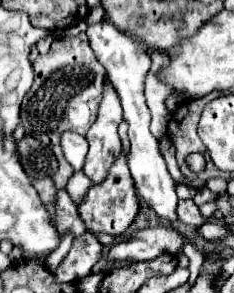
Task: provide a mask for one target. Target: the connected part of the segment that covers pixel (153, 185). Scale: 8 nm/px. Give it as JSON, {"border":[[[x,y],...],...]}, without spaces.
{"border":[[[96,23],[96,25],[88,25],[86,35],[90,39],[90,47],[94,49],[98,61],[104,65],[106,75],[110,79],[110,83],[114,85],[120,101],[122,101],[122,109],[124,109],[124,119],[128,121],[128,139],[130,139],[130,155],[128,155],[128,169],[132,173],[136,191],[140,193],[140,197],[146,201],[148,207],[152,207],[160,217],[170,219],[172,223],[178,221],[176,217],[176,203],[178,203],[178,195],[174,189],[174,179],[170,177],[164,157],[160,155],[158,149],[158,139],[150,133],[150,111],[146,107],[144,101],[144,75],[150,69],[150,55],[146,45],[132,37],[130,33],[122,33],[118,31],[112,23]]]}

